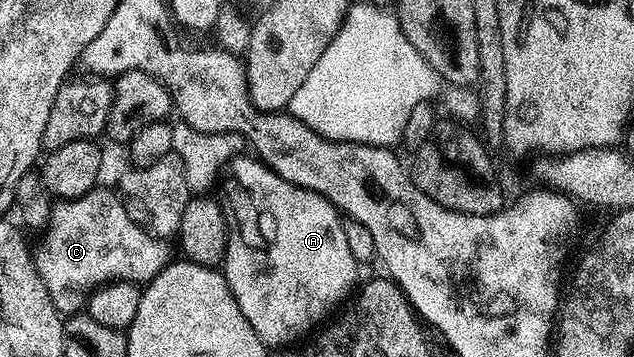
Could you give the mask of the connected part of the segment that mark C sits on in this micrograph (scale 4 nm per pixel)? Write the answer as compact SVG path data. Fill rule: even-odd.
M96 186L84 196L59 200L52 207L48 218L45 227L47 237L44 238L43 245L34 249L35 269L41 274L41 282L45 282L45 290L49 290L49 298L60 314L78 313L86 305L88 296L108 282L127 280L131 284L146 285L169 263L167 248L163 245L166 243L132 220L120 197L114 191L111 192L106 192L102 186Z

